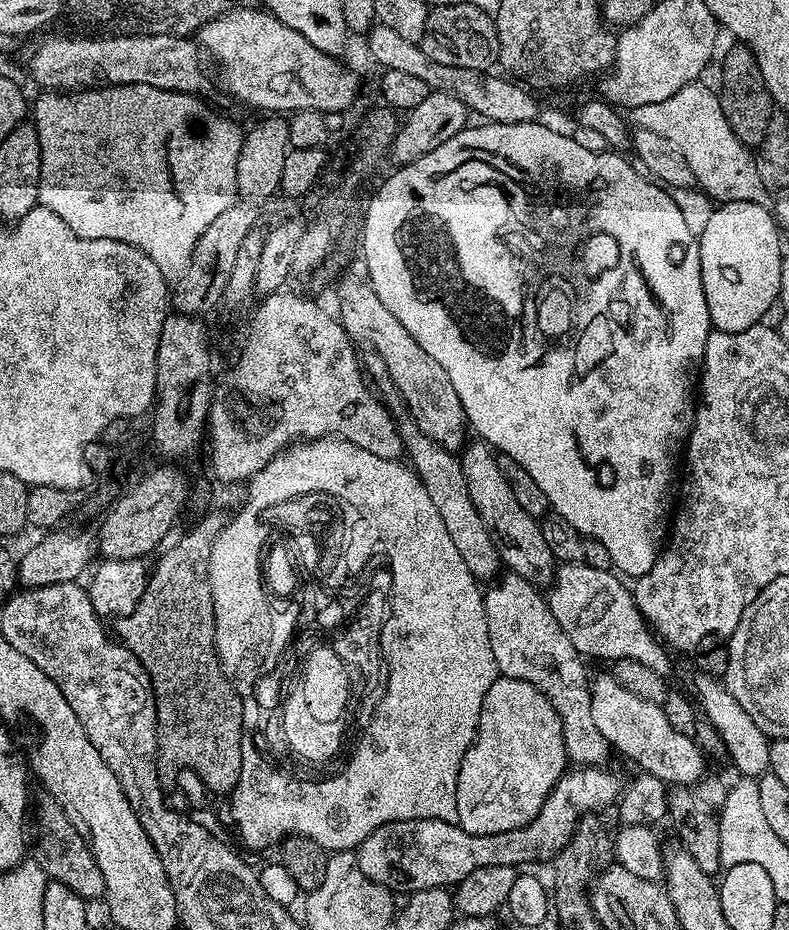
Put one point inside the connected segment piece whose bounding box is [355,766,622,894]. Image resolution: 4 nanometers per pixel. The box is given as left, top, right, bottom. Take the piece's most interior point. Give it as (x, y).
(405, 856)

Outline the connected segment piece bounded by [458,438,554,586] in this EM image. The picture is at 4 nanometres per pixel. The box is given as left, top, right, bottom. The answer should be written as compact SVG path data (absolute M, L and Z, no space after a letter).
M479 438L469 439L466 447L459 453L462 474L470 490L470 502L474 502L474 510L478 510L479 516L482 517L503 567L509 572L517 572L537 586L551 585L554 561L550 554L550 546L546 546L546 538L542 538L540 520L526 514L526 510L522 510L521 504L514 499L514 490L510 490L506 474L498 470L496 457L497 453Z

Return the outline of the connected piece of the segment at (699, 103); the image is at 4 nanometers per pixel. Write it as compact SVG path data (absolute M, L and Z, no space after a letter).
M704 82L688 84L678 94L662 98L662 102L631 109L630 120L635 127L652 130L672 142L693 170L693 181L698 188L700 184L701 190L716 202L769 203L770 191L762 184L753 149L735 136L723 114L719 95L713 89L711 92Z

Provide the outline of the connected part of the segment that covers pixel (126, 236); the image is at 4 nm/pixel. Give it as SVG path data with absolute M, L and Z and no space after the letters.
M129 84L127 86L101 86L87 90L77 90L70 93L44 90L39 93L36 104L31 105L31 115L34 117L36 129L39 132L39 142L42 146L42 178L40 179L39 203L43 207L54 210L74 234L82 238L114 238L118 242L126 242L142 254L149 256L154 266L162 270L169 282L179 280L180 276L190 266L190 254L194 254L196 239L208 229L232 204L237 203L236 175L238 174L238 154L242 150L244 132L228 116L215 112L208 104L200 101L199 95L190 92L167 92L157 88L147 88L144 84Z

